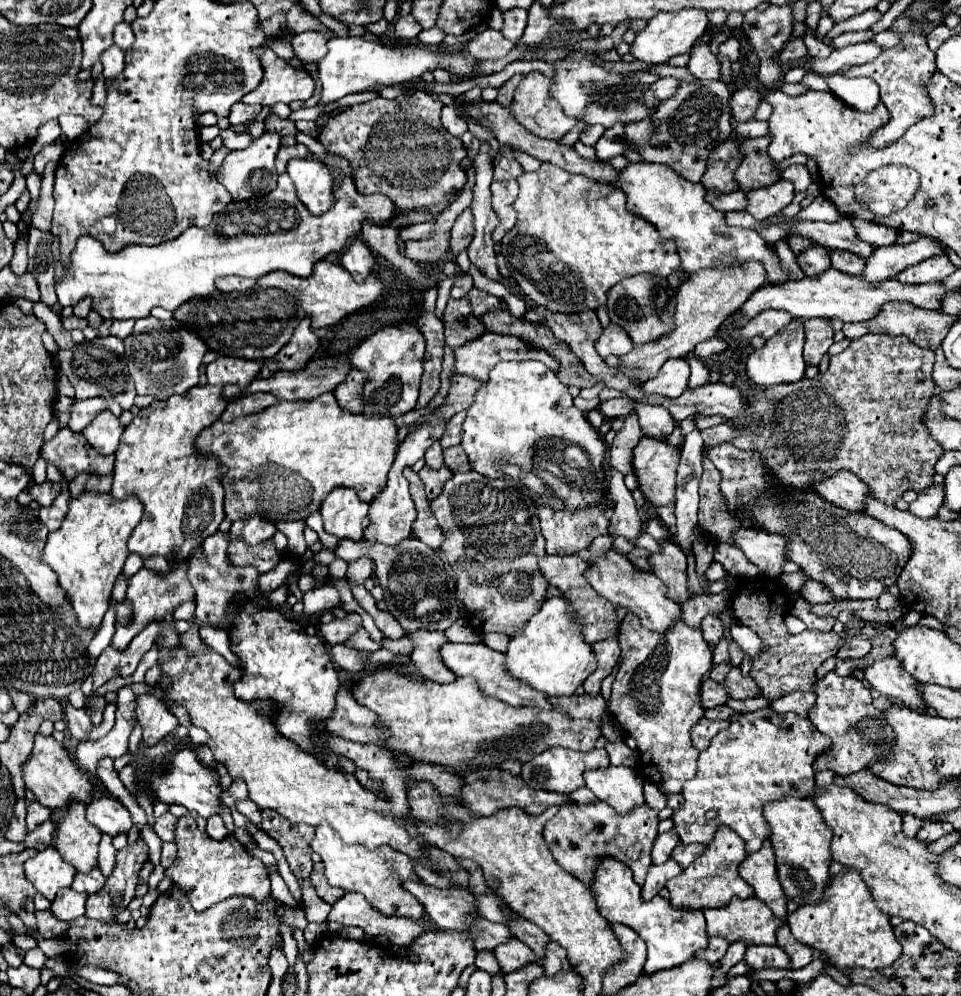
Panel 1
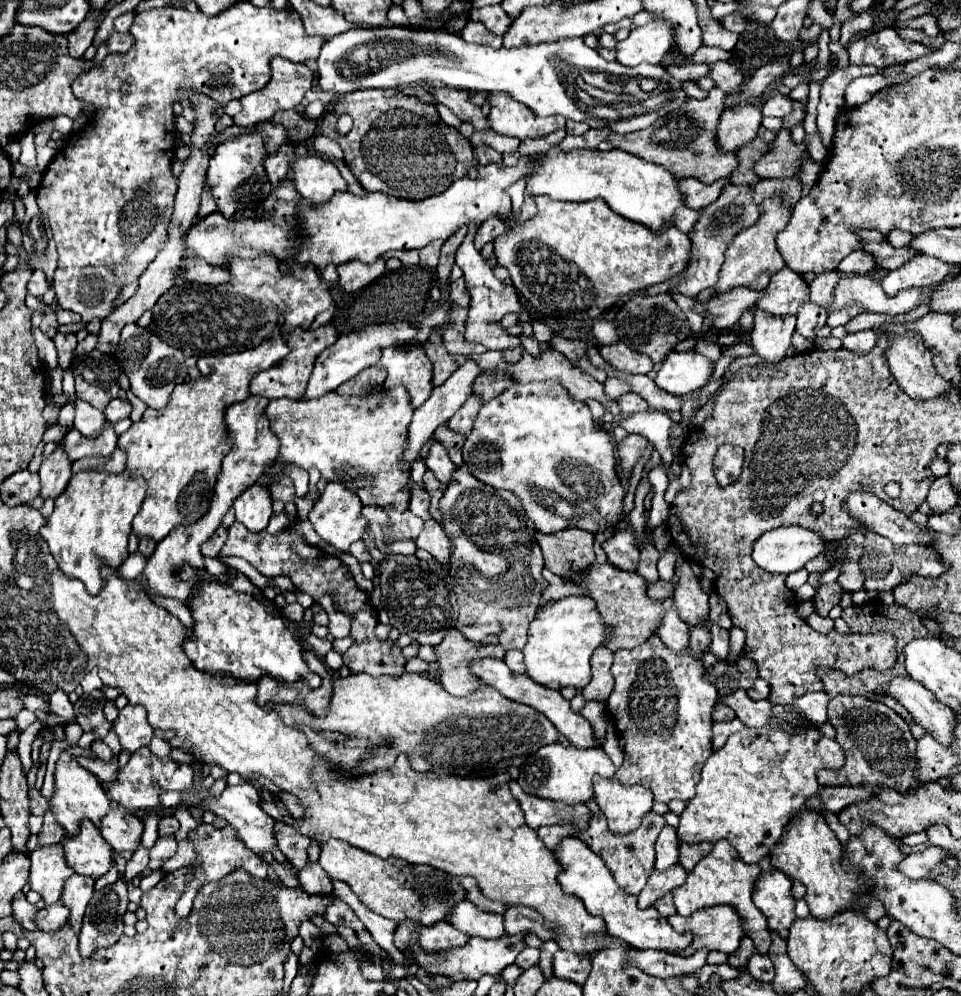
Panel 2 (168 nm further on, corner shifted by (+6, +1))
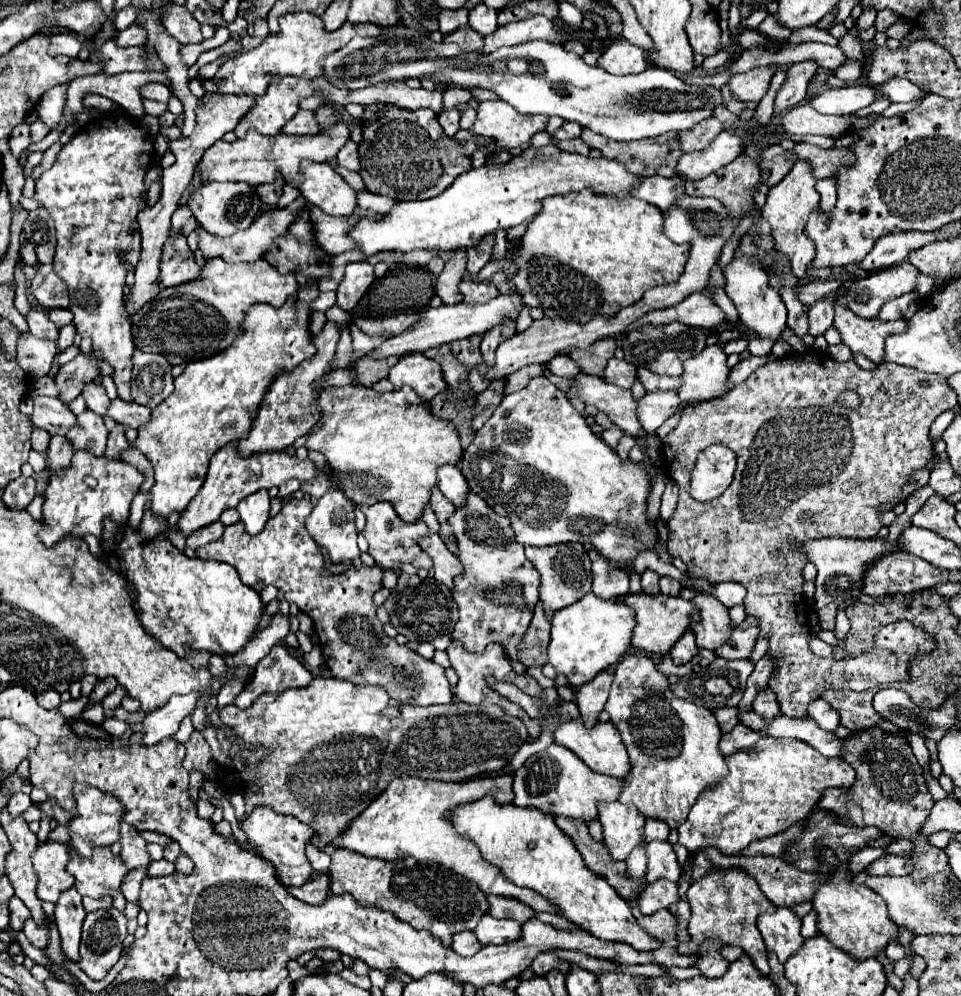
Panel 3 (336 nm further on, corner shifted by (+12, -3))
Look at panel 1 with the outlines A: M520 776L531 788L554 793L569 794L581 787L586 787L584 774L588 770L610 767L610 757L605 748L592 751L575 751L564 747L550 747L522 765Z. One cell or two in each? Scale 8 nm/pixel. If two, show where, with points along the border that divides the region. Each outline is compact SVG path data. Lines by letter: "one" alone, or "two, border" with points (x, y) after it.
A: one

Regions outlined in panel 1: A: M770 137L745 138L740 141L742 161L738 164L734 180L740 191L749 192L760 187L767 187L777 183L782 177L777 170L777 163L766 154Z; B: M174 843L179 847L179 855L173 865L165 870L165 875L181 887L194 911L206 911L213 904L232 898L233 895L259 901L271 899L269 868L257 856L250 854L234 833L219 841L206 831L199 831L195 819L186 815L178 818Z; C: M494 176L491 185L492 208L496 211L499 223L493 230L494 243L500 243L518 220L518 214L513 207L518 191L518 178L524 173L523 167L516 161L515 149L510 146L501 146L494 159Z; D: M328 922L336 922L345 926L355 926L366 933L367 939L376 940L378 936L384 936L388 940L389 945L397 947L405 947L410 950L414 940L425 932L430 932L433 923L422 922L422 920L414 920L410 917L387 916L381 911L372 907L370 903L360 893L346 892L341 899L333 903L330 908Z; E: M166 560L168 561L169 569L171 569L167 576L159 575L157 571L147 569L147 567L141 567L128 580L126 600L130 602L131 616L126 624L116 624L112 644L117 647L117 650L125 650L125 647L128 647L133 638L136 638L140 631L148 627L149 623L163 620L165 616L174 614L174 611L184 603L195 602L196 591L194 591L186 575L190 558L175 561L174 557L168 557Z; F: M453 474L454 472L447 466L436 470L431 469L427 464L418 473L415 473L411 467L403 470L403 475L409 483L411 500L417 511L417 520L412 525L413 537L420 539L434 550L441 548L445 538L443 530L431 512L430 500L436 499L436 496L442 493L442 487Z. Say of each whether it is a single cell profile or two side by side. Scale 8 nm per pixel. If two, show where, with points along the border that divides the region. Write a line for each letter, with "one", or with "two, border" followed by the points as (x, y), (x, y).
A: one
B: one
C: one
D: one
E: one
F: two, border (418, 473), (424, 487), (429, 500)

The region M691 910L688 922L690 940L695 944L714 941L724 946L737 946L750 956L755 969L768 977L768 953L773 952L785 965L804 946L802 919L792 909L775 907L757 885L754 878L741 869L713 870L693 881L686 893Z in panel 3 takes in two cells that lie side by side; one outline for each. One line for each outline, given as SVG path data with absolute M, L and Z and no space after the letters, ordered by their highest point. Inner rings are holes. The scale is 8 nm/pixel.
M741 869L713 870L707 876L693 881L686 896L691 906L688 932L692 942L701 945L706 941L714 941L724 946L737 946L750 956L755 969L768 977L768 950L758 930L757 920L760 914L776 911L776 907L761 893L754 878Z
M781 906L772 913L760 914L757 927L768 953L775 953L783 965L804 946L802 919L790 908Z

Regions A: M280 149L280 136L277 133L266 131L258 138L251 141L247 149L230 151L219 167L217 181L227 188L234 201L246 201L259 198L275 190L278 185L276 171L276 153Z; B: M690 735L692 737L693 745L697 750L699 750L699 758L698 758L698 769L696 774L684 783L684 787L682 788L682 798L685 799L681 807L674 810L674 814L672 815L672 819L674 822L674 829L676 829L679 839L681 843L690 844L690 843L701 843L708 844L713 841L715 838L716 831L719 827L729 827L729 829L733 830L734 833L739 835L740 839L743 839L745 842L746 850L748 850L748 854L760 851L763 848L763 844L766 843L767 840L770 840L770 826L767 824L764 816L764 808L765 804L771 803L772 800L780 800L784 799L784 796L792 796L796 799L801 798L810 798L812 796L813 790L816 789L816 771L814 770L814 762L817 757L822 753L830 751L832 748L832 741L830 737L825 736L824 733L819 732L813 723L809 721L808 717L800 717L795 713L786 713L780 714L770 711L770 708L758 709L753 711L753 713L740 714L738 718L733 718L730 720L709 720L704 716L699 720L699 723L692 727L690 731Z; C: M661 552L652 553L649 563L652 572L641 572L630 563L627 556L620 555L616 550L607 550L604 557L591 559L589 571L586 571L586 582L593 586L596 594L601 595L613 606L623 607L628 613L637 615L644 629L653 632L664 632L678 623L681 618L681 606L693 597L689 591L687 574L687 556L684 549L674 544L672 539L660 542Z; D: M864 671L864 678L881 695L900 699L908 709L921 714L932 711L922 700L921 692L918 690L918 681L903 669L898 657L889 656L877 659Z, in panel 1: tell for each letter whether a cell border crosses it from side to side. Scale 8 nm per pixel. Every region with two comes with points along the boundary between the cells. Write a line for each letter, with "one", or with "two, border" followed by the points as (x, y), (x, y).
A: one
B: two, border (731, 719), (729, 726), (722, 729), (703, 750), (699, 751)
C: two, border (653, 571), (665, 585), (666, 594), (680, 606)
D: one

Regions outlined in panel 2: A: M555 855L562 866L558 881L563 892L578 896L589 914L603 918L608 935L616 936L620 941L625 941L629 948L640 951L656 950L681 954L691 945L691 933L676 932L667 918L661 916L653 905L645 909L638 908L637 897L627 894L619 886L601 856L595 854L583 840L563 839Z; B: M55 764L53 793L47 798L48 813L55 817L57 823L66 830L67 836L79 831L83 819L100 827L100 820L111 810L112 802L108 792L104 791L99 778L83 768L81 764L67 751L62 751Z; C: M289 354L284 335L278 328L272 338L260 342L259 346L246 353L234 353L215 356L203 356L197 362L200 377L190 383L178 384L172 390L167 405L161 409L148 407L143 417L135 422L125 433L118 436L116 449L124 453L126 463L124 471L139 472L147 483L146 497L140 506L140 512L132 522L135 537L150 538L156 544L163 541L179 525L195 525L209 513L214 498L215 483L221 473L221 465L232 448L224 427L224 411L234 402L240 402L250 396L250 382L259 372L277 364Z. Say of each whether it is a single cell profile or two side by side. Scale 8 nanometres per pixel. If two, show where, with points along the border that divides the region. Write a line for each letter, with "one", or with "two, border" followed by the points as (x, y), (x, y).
A: one
B: one
C: one

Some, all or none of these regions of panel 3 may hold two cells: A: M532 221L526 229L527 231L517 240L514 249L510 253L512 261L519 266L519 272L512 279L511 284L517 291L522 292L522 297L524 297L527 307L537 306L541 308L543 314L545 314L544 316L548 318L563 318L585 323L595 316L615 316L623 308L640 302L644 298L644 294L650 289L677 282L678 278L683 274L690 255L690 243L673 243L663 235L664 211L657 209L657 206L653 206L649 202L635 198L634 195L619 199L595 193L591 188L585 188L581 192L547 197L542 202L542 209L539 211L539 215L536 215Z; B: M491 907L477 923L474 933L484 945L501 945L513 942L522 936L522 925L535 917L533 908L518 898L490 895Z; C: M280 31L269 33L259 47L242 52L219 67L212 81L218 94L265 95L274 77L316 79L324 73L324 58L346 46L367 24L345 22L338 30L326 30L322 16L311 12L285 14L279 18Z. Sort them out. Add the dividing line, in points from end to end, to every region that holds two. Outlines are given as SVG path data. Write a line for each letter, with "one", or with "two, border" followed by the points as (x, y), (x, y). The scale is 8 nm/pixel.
A: one
B: two, border (488, 913), (498, 918), (514, 919), (522, 924)
C: one

